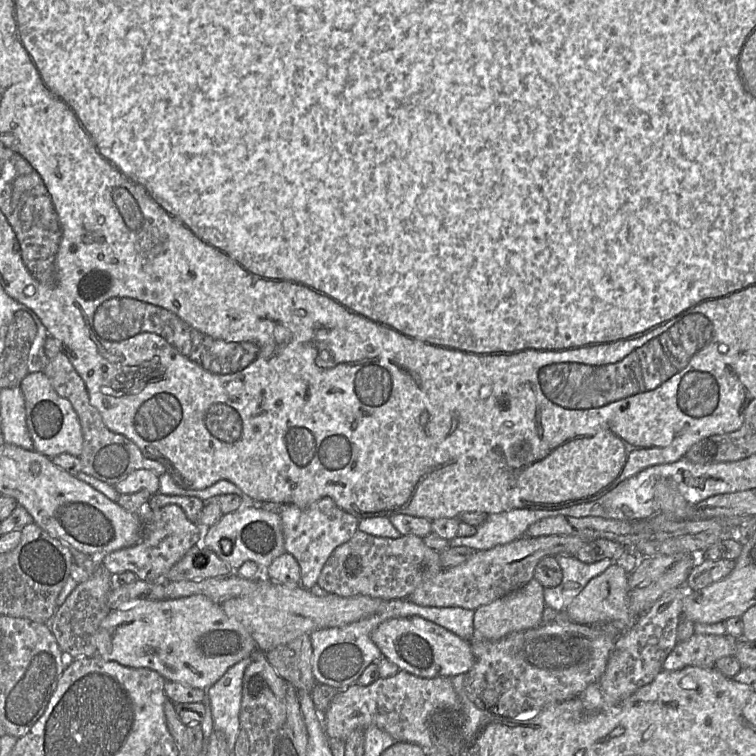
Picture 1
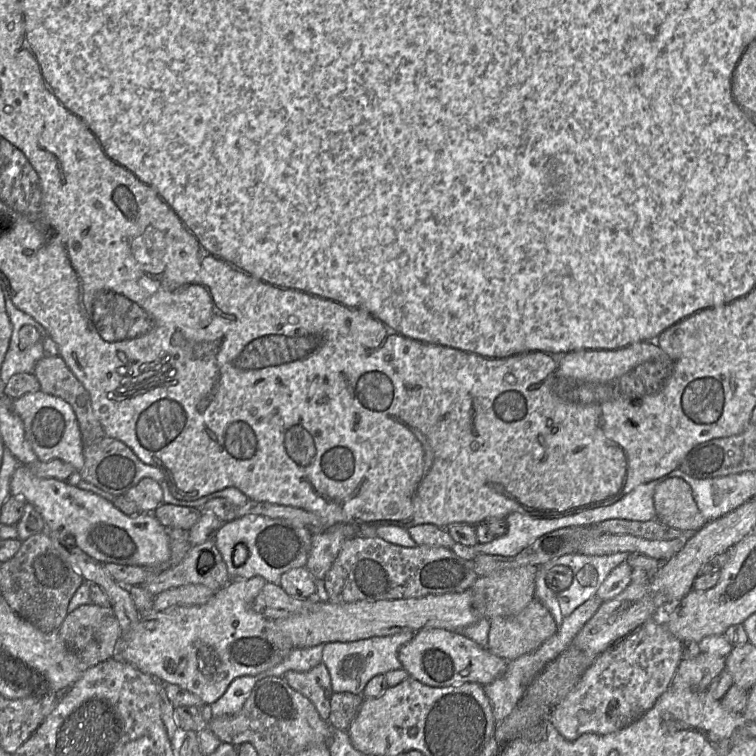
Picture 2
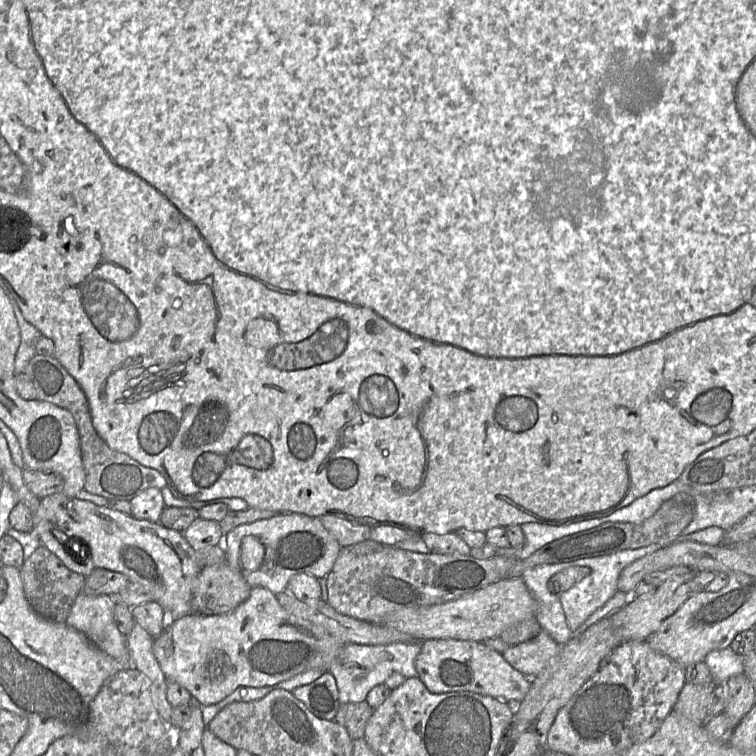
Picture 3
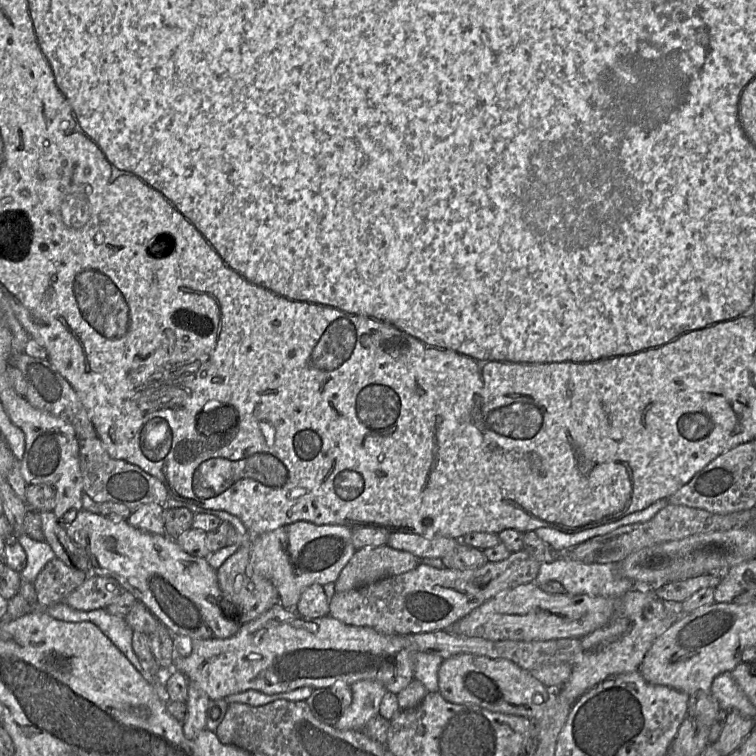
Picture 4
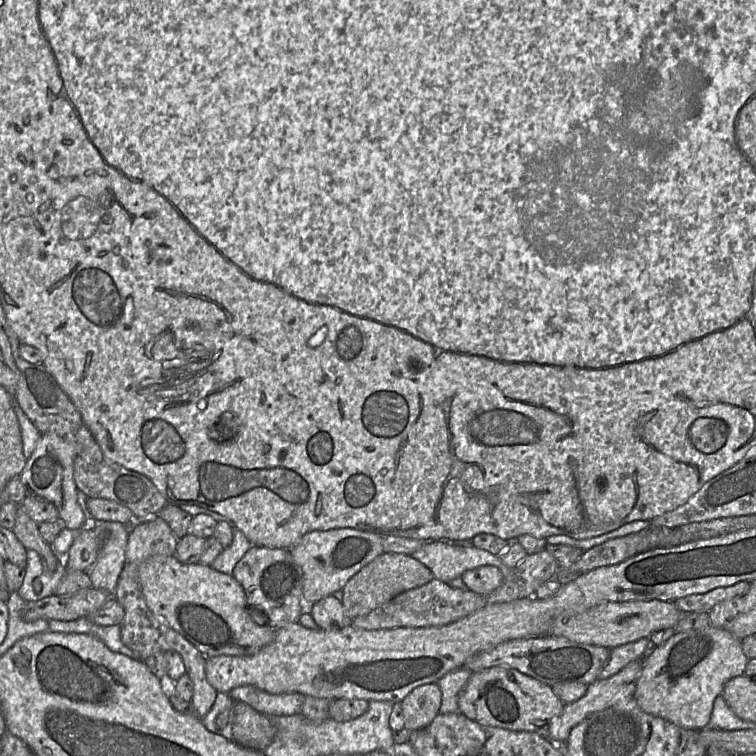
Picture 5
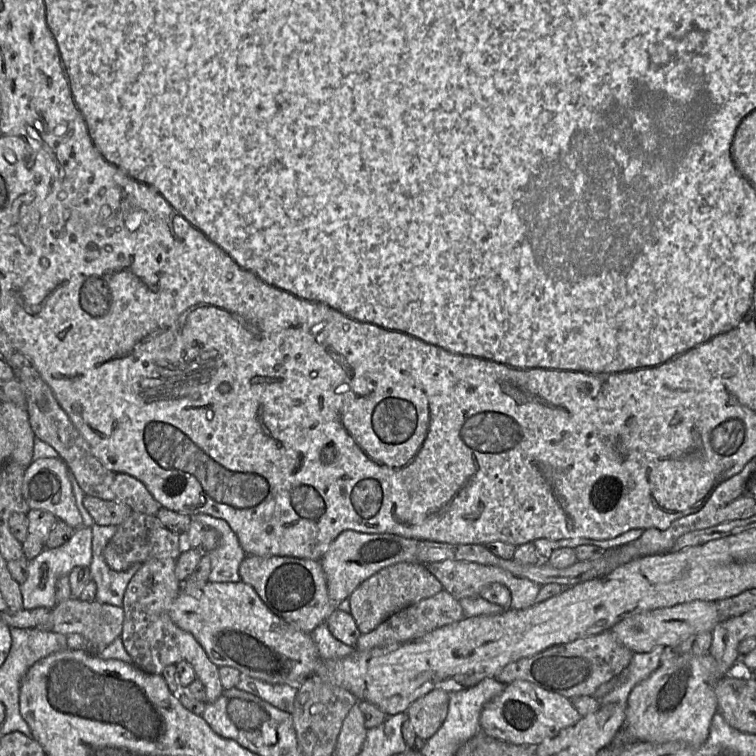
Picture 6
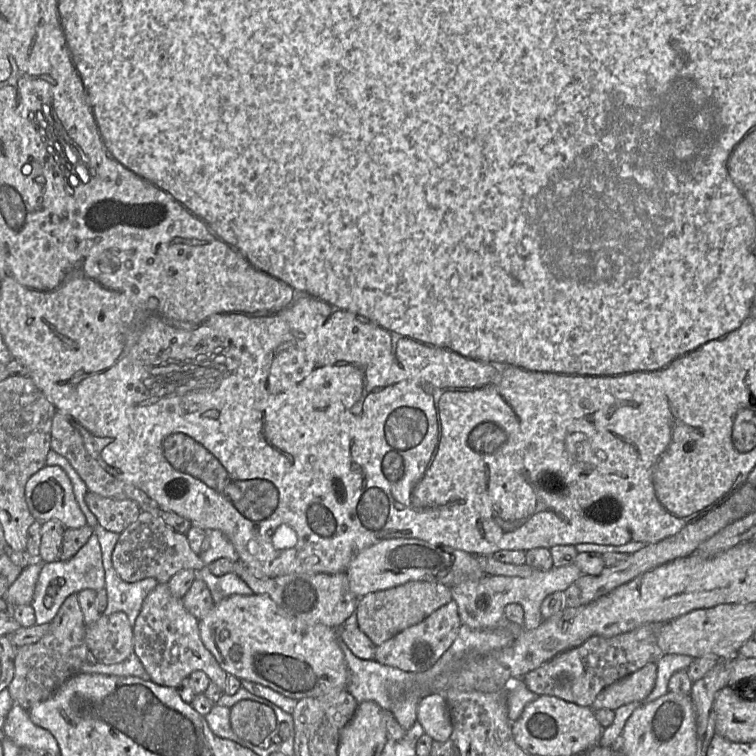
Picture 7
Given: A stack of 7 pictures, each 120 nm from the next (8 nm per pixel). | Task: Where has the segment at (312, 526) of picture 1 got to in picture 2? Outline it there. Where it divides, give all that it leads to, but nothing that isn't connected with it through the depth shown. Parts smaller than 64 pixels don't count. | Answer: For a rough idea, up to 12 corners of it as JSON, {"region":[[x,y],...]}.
{"region":[[338,523],[312,535],[305,568],[324,578],[356,526]]}

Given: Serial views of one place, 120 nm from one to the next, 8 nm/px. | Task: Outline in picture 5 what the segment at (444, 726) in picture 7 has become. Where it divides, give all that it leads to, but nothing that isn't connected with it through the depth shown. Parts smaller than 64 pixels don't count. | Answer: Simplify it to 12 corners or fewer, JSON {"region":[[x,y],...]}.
{"region":[[437,684],[411,691],[401,702],[405,726],[427,727],[440,712]]}

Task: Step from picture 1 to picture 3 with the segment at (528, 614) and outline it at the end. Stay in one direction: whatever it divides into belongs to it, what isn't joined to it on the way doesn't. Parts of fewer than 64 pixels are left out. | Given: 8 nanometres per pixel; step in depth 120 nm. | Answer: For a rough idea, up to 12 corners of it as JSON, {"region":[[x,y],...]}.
{"region":[[543,629],[501,655],[535,678],[561,646]]}

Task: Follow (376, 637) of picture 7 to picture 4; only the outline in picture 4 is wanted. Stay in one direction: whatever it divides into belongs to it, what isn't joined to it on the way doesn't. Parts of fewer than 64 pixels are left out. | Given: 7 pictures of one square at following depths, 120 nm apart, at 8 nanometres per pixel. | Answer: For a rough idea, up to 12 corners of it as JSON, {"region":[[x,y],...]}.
{"region":[[389,546],[363,547],[342,569],[336,592],[397,576],[423,563]]}

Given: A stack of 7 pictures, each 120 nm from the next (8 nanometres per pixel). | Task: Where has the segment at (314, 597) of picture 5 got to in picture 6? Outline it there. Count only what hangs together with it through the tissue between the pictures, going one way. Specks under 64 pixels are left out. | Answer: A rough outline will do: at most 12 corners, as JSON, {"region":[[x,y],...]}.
{"region":[[346,530],[320,559],[347,601],[383,568],[416,562],[417,540]]}

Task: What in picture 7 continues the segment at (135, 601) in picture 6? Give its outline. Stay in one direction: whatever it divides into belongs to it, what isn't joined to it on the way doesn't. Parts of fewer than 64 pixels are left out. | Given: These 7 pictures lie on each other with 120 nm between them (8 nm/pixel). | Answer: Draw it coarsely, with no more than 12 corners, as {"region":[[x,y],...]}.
{"region":[[158,583],[132,628],[151,681],[176,688],[199,670],[224,692],[228,674],[198,620]]}

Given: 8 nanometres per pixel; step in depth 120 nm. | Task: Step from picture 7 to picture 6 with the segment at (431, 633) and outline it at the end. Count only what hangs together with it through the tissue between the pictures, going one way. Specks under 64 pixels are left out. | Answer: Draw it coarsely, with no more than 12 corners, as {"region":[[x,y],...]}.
{"region":[[443,589],[394,613],[355,649],[394,648],[456,623],[460,602]]}

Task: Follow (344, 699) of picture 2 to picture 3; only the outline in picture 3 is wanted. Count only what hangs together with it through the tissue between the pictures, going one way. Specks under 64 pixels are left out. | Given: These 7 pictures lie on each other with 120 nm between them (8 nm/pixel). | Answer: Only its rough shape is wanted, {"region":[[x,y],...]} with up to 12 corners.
{"region":[[365,701],[340,703],[334,721],[365,741],[373,711]]}

